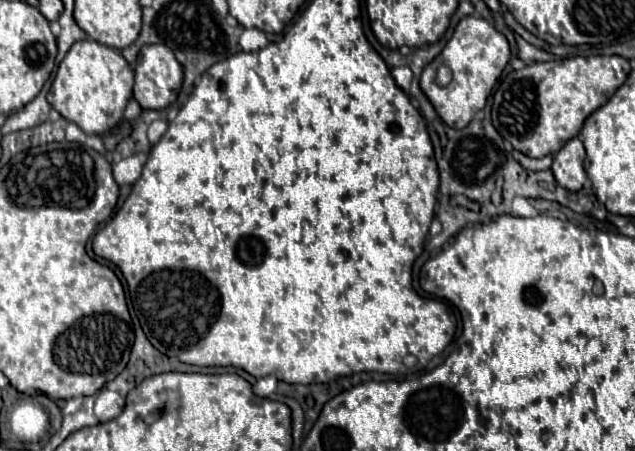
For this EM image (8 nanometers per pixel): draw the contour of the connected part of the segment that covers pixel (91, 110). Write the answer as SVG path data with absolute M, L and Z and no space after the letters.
M86 38L74 42L62 58L48 92L48 102L86 134L104 134L122 120L124 108L132 96L132 86L134 72L122 58L120 50Z

